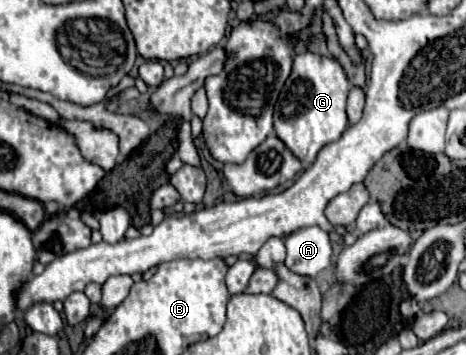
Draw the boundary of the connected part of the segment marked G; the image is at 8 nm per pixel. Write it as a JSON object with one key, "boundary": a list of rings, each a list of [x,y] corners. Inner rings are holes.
{"boundary":[[[298,53],[294,55],[292,73],[282,87],[282,93],[274,107],[274,129],[282,143],[302,161],[312,163],[318,151],[336,141],[348,127],[346,117],[346,97],[350,91],[348,77],[342,65],[334,57],[324,57],[318,53]]]}

